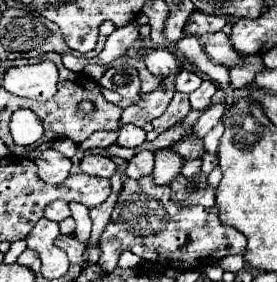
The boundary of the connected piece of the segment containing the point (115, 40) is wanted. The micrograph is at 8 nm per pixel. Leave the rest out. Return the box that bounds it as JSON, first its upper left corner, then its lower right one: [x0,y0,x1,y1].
[87,23,139,65]

